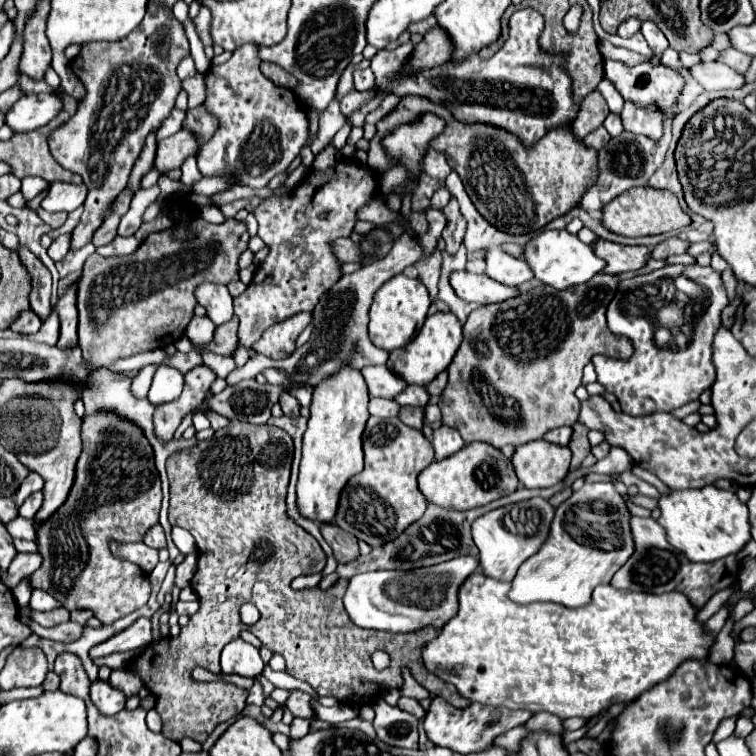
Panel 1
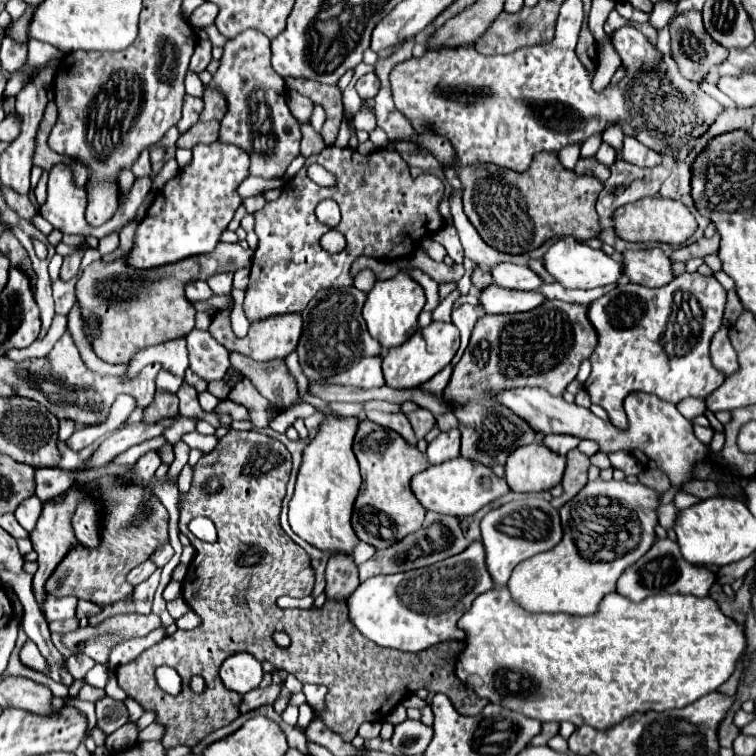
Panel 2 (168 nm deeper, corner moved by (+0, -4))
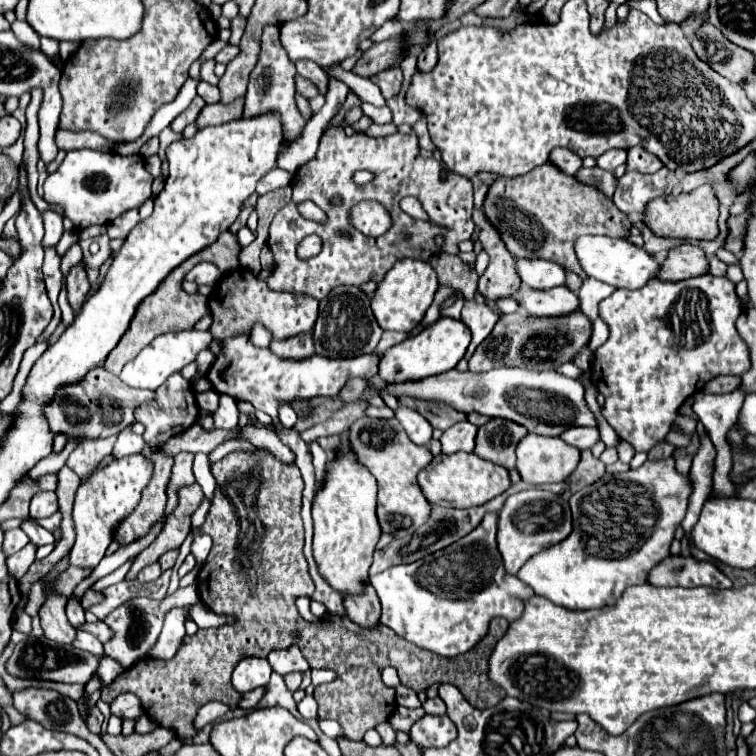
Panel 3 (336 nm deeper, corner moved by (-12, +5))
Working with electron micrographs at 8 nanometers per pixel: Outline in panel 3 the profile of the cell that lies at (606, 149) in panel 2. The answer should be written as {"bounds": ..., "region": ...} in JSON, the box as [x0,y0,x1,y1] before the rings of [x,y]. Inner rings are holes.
{"bounds":[598,148,626,170],"region":[[[610,148],[608,152],[604,152],[598,158],[598,166],[604,170],[614,170],[624,162],[626,162],[626,150],[622,150],[622,148]]]}

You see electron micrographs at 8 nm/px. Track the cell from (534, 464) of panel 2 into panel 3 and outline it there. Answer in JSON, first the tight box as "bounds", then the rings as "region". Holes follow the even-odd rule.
{"bounds":[516,434,580,486],"region":[[[528,434],[516,448],[516,470],[522,480],[540,486],[550,482],[564,482],[580,460],[580,450],[564,444],[554,436]]]}

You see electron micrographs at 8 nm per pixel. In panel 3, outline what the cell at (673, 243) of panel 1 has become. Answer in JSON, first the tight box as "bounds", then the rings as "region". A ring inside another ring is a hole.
{"bounds":[724,214,748,254],"region":[[[740,214],[740,216],[732,216],[728,220],[728,238],[724,242],[724,248],[730,250],[732,254],[740,254],[742,252],[742,242],[744,242],[744,224],[746,224],[748,214]]]}

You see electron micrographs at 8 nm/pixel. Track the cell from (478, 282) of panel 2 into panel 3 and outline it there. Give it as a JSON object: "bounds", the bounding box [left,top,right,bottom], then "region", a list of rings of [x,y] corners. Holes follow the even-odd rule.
{"bounds":[474,208,520,300],"region":[[[480,208],[474,210],[474,224],[480,228],[478,240],[484,248],[484,252],[490,256],[488,268],[478,280],[478,292],[486,298],[494,300],[500,296],[514,296],[514,292],[520,288],[520,276],[516,276],[514,258],[504,248],[504,242],[500,236],[496,236],[496,230],[488,220],[484,220],[484,212]]]}

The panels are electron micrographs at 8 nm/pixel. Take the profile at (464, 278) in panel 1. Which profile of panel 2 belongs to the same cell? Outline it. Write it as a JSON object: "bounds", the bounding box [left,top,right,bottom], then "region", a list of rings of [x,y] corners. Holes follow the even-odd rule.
{"bounds":[480,285,546,315],"region":[[[490,285],[480,293],[480,301],[486,313],[506,315],[506,313],[526,313],[540,307],[546,297],[540,291],[508,291],[498,285]]]}

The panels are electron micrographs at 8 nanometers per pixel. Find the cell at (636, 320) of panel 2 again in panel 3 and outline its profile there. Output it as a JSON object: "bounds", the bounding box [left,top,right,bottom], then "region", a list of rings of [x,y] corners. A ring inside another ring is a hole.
{"bounds":[590,274,750,452],"region":[[[702,274],[682,282],[662,282],[654,278],[638,290],[616,290],[600,302],[598,310],[600,318],[610,328],[610,336],[594,354],[590,378],[606,398],[602,416],[636,452],[648,452],[662,442],[680,404],[700,392],[706,382],[722,374],[742,376],[750,368],[748,348],[736,332],[736,320],[742,308],[738,304],[736,286],[726,276]]]}

